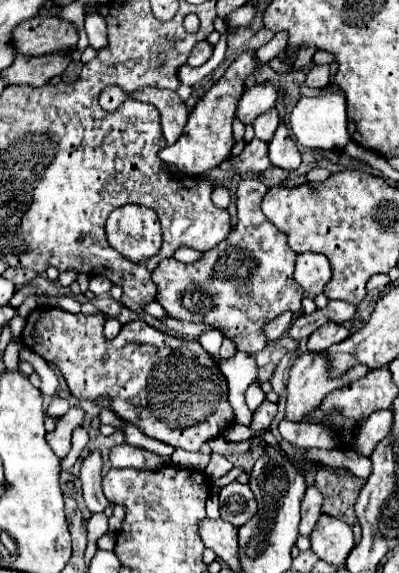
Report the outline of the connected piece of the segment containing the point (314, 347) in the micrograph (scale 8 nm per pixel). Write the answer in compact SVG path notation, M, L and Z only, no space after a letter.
M312 333L308 337L308 349L310 351L324 351L334 343L340 343L348 337L350 333Z

